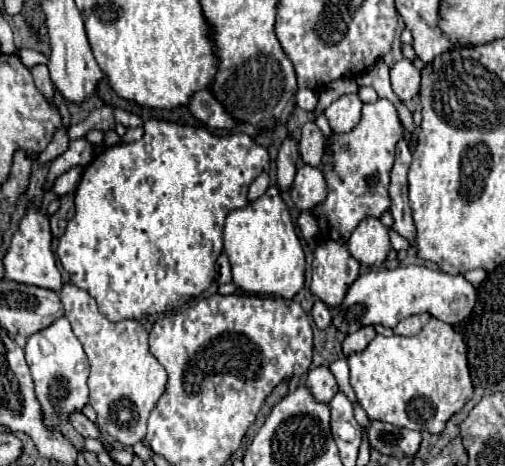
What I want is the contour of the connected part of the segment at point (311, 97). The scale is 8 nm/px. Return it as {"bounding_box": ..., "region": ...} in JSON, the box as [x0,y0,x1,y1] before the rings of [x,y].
{"bounding_box":[297,90,318,110],"region":[[[299,90],[297,94],[297,106],[301,106],[303,110],[313,110],[317,100],[318,92],[315,90]]]}

